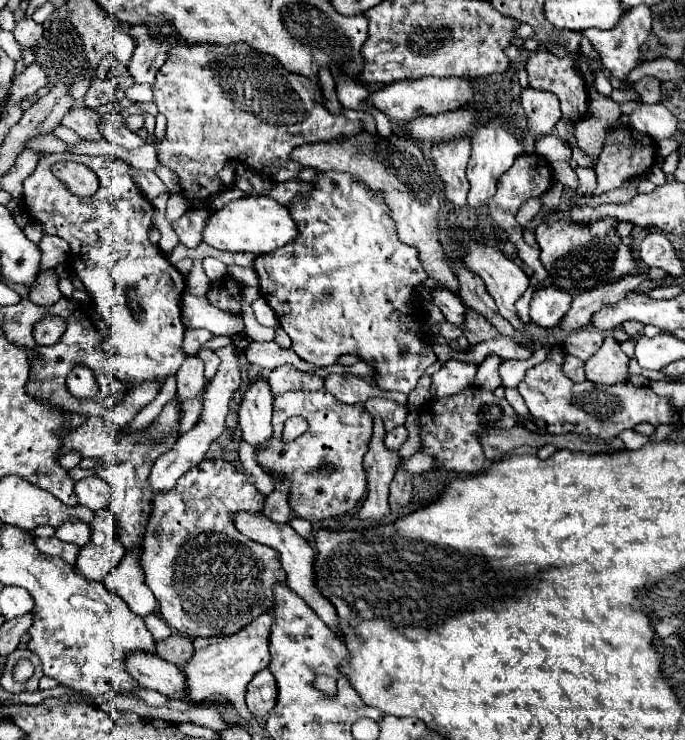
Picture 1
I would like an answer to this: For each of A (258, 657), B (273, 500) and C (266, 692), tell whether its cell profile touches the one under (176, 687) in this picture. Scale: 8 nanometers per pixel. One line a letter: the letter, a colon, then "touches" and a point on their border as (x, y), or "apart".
A: touches (203, 700)
B: apart
C: apart

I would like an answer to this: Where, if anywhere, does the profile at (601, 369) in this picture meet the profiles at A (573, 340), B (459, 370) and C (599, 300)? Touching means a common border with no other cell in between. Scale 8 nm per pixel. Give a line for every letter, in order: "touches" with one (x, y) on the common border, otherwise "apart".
A: touches (598, 349)
B: apart
C: apart

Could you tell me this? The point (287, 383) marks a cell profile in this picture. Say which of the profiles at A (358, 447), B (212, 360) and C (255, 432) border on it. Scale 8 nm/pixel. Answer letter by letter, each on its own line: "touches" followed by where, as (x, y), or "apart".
A: touches (298, 390)
B: apart
C: touches (269, 387)

